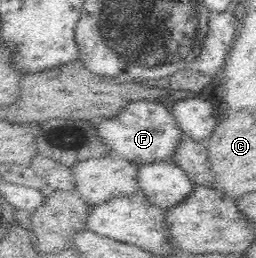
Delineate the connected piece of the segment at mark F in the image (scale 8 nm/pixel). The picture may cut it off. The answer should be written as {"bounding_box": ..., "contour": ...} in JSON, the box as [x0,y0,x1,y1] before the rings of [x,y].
{"bounding_box":[95,100,184,164],"contour":[[[150,100],[129,102],[117,115],[101,119],[95,127],[98,136],[109,150],[117,152],[119,157],[125,160],[138,164],[169,162],[169,158],[184,137],[168,107]]]}

